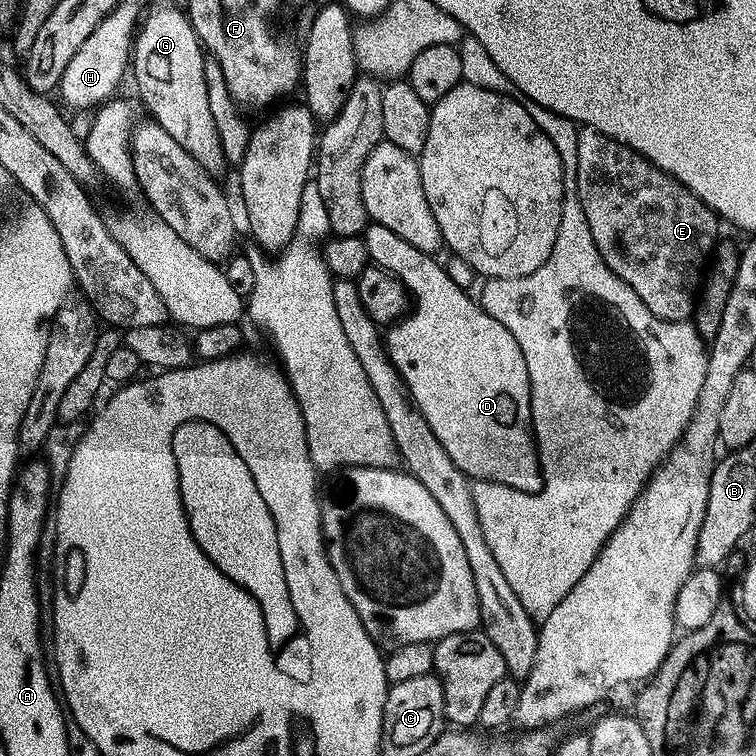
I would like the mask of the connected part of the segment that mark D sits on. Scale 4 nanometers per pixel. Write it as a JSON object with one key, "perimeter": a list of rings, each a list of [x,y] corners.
{"perimeter":[[[369,223],[362,233],[362,239],[368,251],[369,261],[396,276],[404,284],[409,297],[414,298],[414,303],[411,305],[407,315],[387,329],[386,347],[388,358],[404,380],[412,403],[415,404],[422,418],[429,423],[430,428],[437,435],[438,441],[445,447],[446,453],[449,454],[450,458],[466,477],[472,480],[498,482],[499,484],[505,484],[508,488],[517,488],[520,492],[538,492],[542,477],[540,474],[540,459],[536,457],[536,446],[531,430],[530,378],[526,370],[526,358],[522,358],[522,350],[518,346],[518,342],[514,342],[514,334],[510,334],[510,330],[506,330],[506,326],[502,326],[502,322],[498,322],[498,318],[490,318],[490,314],[486,314],[486,310],[480,307],[473,297],[471,300],[471,295],[467,291],[460,289],[454,284],[453,279],[447,273],[445,265],[440,260],[439,262],[436,261],[437,257],[435,255],[418,250],[418,246],[410,246],[410,242],[406,242],[406,238],[398,238],[398,234],[394,234],[394,230],[386,230],[386,226],[381,224]]]}

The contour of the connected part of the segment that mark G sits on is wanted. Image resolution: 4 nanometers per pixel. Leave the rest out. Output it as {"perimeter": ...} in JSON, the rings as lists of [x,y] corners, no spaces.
{"perimeter":[[[164,4],[161,8],[154,8],[143,17],[131,53],[130,68],[133,73],[136,71],[140,100],[148,107],[152,115],[149,117],[154,123],[162,126],[162,130],[166,130],[166,134],[170,134],[170,138],[174,138],[174,142],[178,142],[178,146],[182,146],[182,150],[186,150],[186,154],[190,154],[190,158],[202,166],[202,170],[211,176],[223,177],[226,161],[218,127],[210,112],[203,73],[205,49],[183,7]]]}

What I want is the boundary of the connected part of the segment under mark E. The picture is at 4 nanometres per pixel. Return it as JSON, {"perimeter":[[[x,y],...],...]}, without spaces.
{"perimeter":[[[581,127],[578,131],[576,189],[578,190],[578,198],[582,202],[582,210],[586,214],[586,222],[590,222],[590,234],[594,234],[594,242],[609,270],[618,278],[622,278],[622,282],[626,282],[632,287],[634,294],[638,294],[638,298],[642,298],[642,302],[650,310],[650,314],[654,314],[660,320],[687,321],[696,311],[696,301],[706,275],[706,265],[718,243],[716,235],[720,232],[721,221],[712,208],[706,206],[706,202],[699,200],[686,186],[682,186],[682,182],[678,182],[673,176],[666,174],[658,166],[654,166],[645,156],[638,154],[622,142],[611,140],[609,136],[604,136],[593,128]]]}

